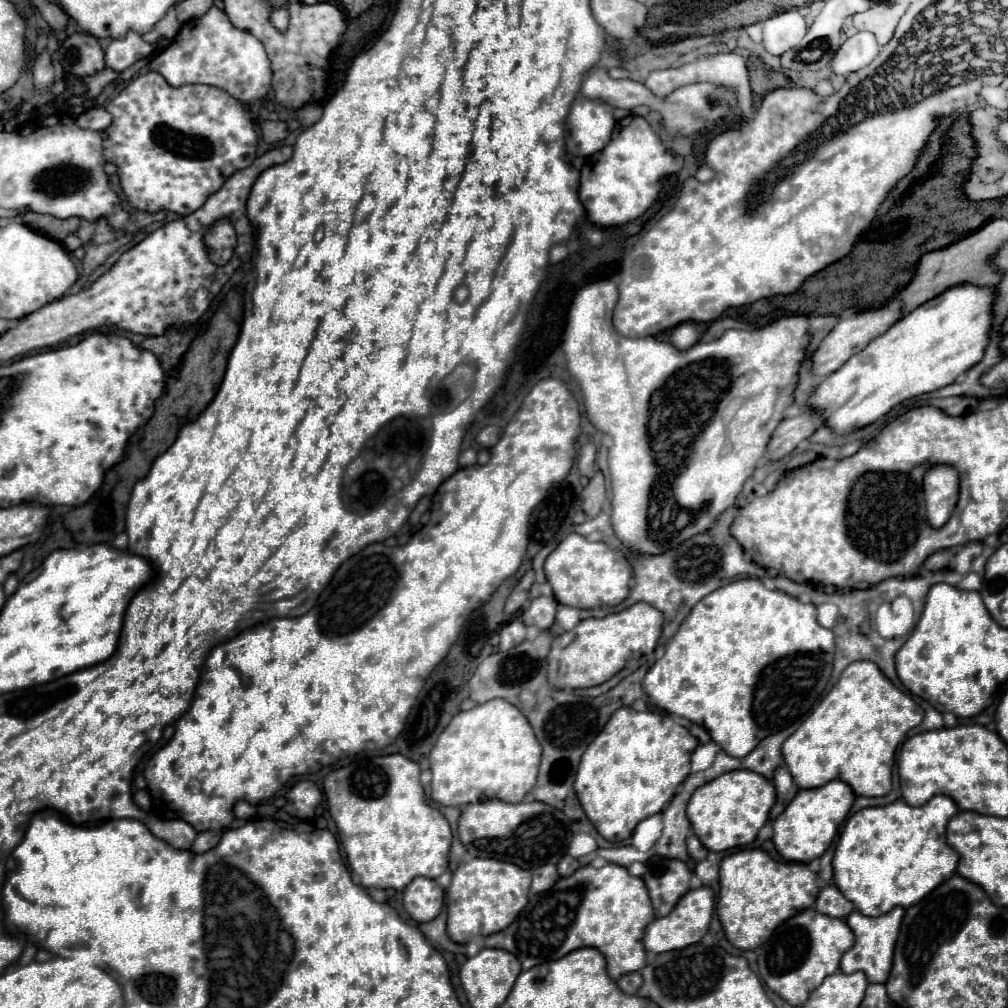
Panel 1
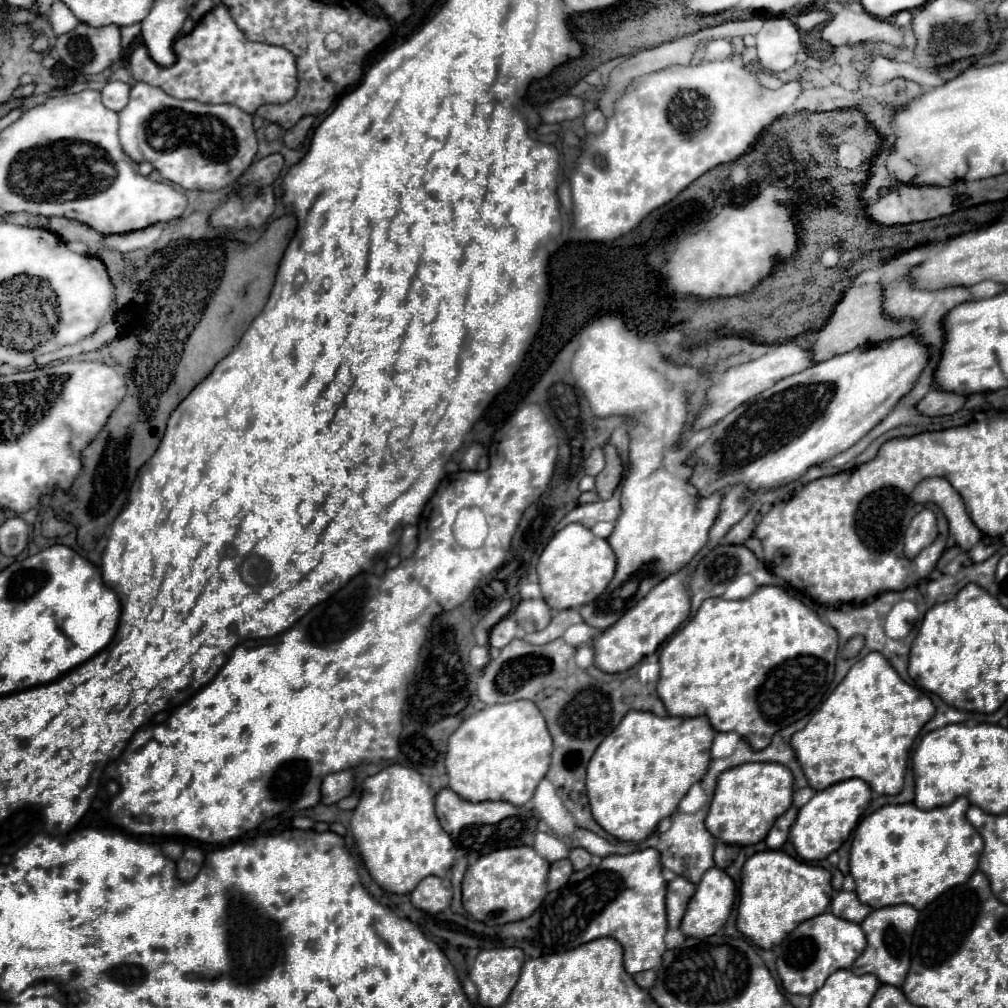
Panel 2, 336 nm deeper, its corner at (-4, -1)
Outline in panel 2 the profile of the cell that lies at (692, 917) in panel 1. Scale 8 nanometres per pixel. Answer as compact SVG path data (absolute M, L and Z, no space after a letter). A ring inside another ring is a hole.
M710 868L696 886L696 894L690 898L680 930L686 938L708 938L716 934L734 904L734 882L718 868Z

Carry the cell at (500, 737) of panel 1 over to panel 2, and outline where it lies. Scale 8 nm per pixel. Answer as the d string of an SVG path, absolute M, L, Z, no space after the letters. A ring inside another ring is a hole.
M522 687L514 693L502 692L502 702L472 714L448 738L448 788L460 798L468 802L506 800L514 806L524 806L534 796L538 782L546 776L552 738L536 704L520 696Z

